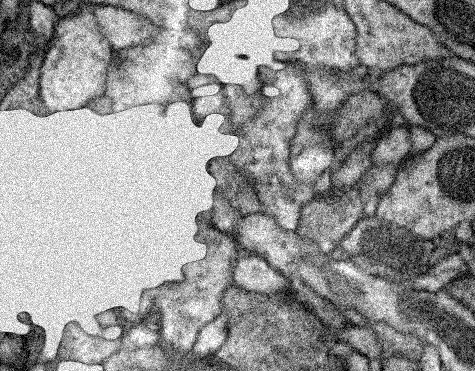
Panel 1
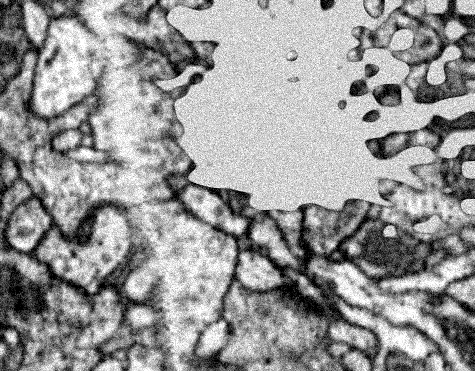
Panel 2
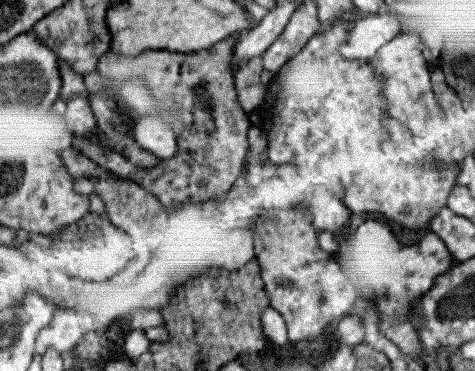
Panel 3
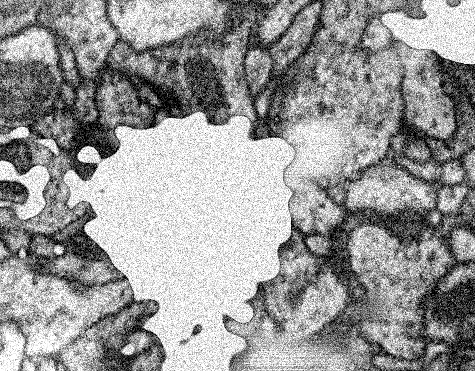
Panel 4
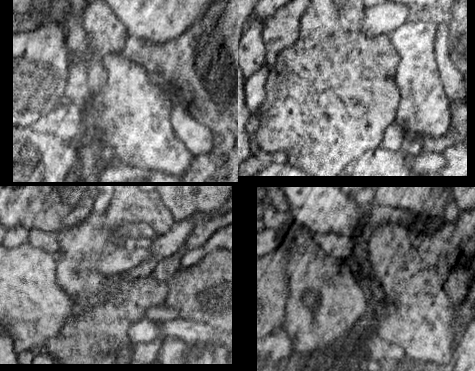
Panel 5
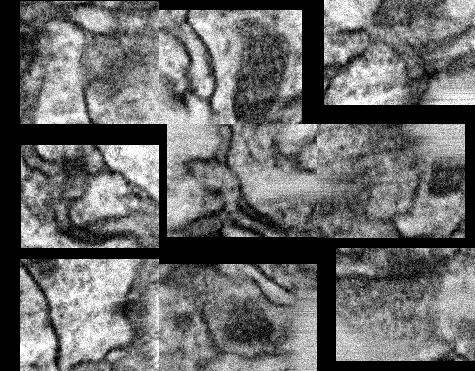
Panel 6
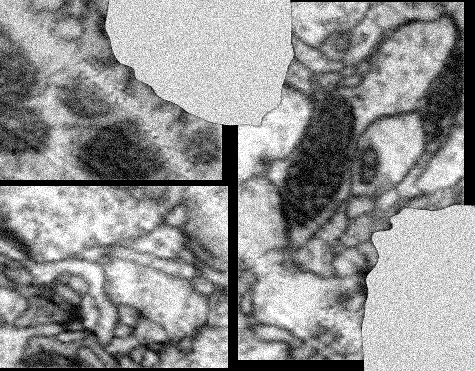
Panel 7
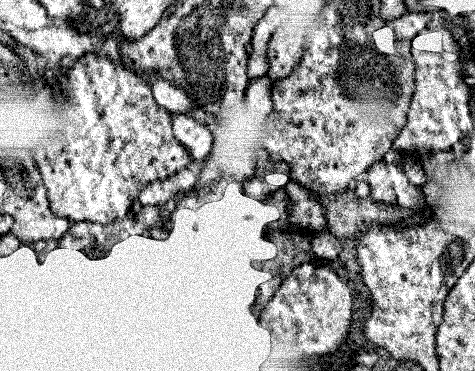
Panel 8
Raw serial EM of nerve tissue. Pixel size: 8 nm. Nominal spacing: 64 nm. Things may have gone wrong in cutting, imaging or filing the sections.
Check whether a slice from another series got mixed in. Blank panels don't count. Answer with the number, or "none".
7

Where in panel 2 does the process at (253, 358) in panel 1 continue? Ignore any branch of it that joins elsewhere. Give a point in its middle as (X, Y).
(276, 338)

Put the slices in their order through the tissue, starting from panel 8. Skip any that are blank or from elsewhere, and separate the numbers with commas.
8, 6, 5, 4, 3, 2, 1

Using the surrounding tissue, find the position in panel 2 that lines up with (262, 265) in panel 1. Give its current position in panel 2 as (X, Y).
(267, 266)

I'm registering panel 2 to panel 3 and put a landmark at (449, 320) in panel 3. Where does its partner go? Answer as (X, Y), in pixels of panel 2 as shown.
(31, 310)

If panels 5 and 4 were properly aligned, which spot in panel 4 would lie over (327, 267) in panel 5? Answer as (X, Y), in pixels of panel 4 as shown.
(308, 266)

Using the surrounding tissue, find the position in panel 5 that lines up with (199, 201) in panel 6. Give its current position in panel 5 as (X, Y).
(303, 205)

